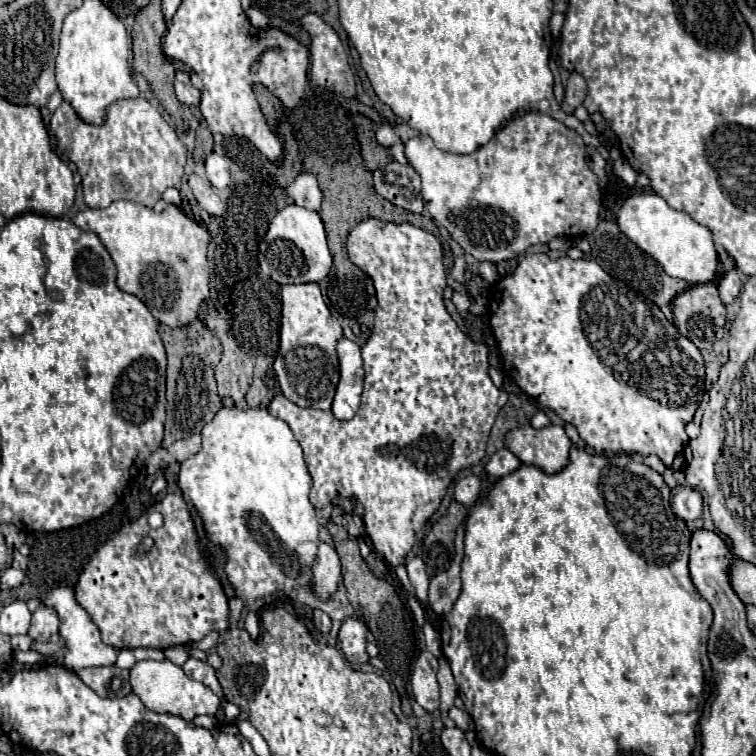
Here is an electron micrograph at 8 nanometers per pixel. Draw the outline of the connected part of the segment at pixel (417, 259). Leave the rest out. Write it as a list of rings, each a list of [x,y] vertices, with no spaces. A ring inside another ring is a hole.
[[[366,219],[348,233],[346,249],[350,261],[376,281],[374,289],[378,299],[374,329],[362,347],[366,375],[360,409],[354,419],[338,421],[328,411],[300,409],[284,395],[276,395],[268,405],[268,413],[288,423],[304,451],[304,461],[312,477],[310,503],[322,509],[334,497],[360,501],[364,507],[364,527],[376,553],[394,567],[404,565],[414,547],[416,527],[422,527],[440,507],[454,475],[484,457],[490,429],[498,411],[508,401],[508,393],[496,387],[488,375],[486,345],[472,343],[444,307],[446,273],[442,265],[442,245],[432,233],[410,223],[398,225]]]

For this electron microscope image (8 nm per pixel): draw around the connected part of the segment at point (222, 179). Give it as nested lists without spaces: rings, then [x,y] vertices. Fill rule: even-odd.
[[[210,153],[206,157],[206,175],[208,181],[212,183],[212,187],[216,189],[224,189],[230,185],[230,173],[228,173],[228,163],[224,161],[224,157]]]

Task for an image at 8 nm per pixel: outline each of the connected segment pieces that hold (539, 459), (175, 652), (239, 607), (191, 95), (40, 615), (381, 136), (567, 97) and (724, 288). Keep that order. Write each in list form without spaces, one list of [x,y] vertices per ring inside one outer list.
[[[526,425],[508,431],[504,437],[504,445],[522,463],[540,467],[546,473],[558,473],[568,463],[572,441],[558,425],[548,425],[542,429]]]
[[[183,645],[173,646],[164,650],[165,657],[178,666],[182,666],[185,661],[194,657],[196,659],[206,659],[206,653],[200,649],[187,650]]]
[[[235,596],[229,600],[231,624],[236,624],[238,622],[244,607],[244,602],[239,597]]]
[[[176,71],[176,79],[174,79],[174,91],[180,103],[192,107],[200,103],[200,91],[190,83],[190,75],[186,71]]]
[[[40,605],[36,613],[32,613],[32,623],[28,635],[38,643],[48,643],[50,637],[58,631],[58,619],[56,613],[50,607]]]
[[[383,123],[379,126],[375,137],[378,143],[384,147],[390,147],[390,145],[402,142],[401,139],[395,134],[392,126],[387,123]]]
[[[570,73],[568,83],[566,83],[566,89],[564,89],[564,101],[560,103],[560,109],[564,113],[574,113],[574,109],[578,105],[582,105],[584,97],[586,97],[584,77],[580,73]]]
[[[736,269],[728,271],[728,273],[722,277],[722,281],[718,283],[720,299],[724,301],[724,305],[732,303],[732,301],[734,301],[734,297],[738,297],[740,289],[742,289],[742,281],[740,281],[740,275],[738,275],[738,271],[736,271]]]

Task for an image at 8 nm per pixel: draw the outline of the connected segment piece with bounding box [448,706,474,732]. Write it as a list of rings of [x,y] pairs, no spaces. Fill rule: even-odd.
[[[454,706],[448,711],[448,715],[463,732],[474,730],[473,720],[461,709]]]

